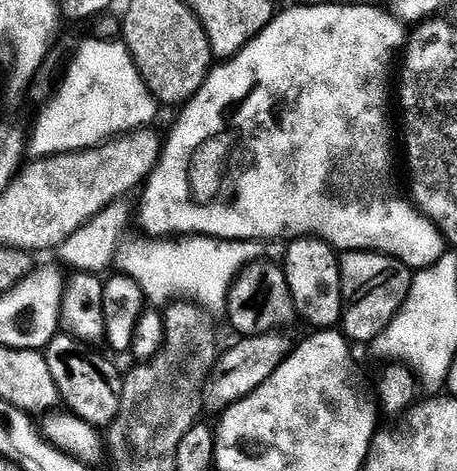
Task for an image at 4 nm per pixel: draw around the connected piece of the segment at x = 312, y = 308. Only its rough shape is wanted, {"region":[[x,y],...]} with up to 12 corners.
{"region":[[295,237],[281,266],[294,310],[312,328],[345,312],[340,252]]}

